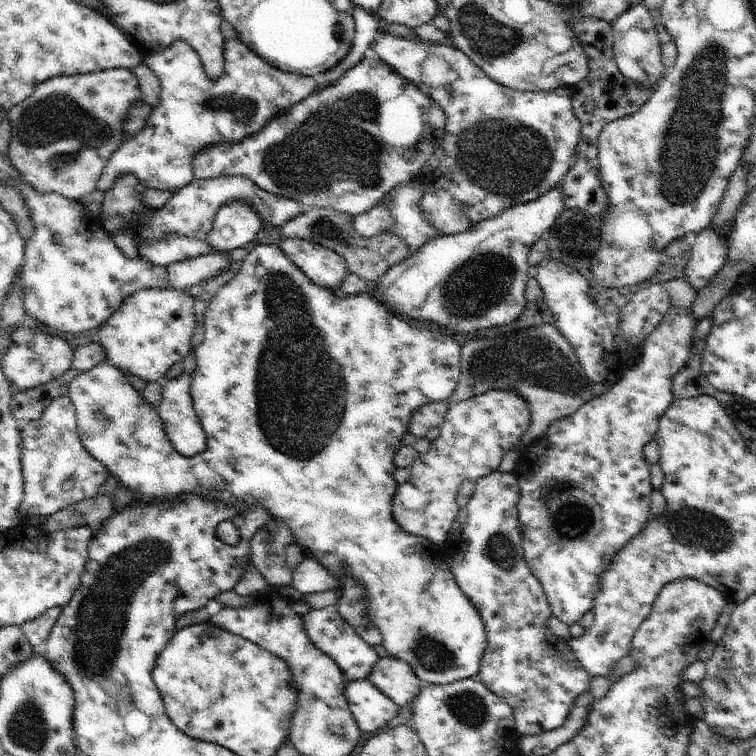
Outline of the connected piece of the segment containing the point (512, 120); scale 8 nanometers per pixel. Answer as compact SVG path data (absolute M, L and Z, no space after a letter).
M380 31L369 48L369 54L389 64L416 88L424 87L426 96L432 97L444 111L445 133L441 145L445 157L432 173L420 181L423 184L420 200L422 218L442 234L464 232L476 222L498 216L511 206L540 198L548 190L560 187L562 178L577 161L576 146L583 128L574 114L568 89L522 92L508 88L488 78L484 70L450 42L430 44L414 35L400 38Z

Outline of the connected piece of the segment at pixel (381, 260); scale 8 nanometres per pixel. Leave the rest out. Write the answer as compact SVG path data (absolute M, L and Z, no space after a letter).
M334 208L306 209L302 214L294 216L280 227L279 238L294 238L294 240L300 238L300 240L308 240L336 252L338 256L342 256L346 260L349 273L356 274L372 285L394 264L408 258L410 250L398 236L394 236L390 232L384 232L384 234L378 234L372 238L361 237L352 228L355 218L356 216L350 216L344 212L336 212Z

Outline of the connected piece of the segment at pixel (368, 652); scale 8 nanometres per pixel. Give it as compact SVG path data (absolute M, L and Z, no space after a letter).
M336 608L309 610L302 617L302 624L310 642L324 654L330 656L340 667L346 683L361 681L370 676L374 665L379 660L378 654L374 647L370 646L368 642L364 642L364 639L356 634L354 628L344 620L343 616L340 616Z

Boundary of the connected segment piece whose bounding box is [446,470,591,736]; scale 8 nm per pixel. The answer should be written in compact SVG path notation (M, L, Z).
M498 470L478 478L471 499L456 515L446 545L450 553L450 569L456 582L480 612L486 628L488 646L474 678L481 680L486 688L510 706L514 712L516 730L524 736L539 735L562 726L574 708L574 700L588 690L591 674L572 654L568 641L556 636L548 628L548 620L553 616L550 603L542 584L534 578L523 558L522 529L516 508L518 498L520 486L512 473Z

